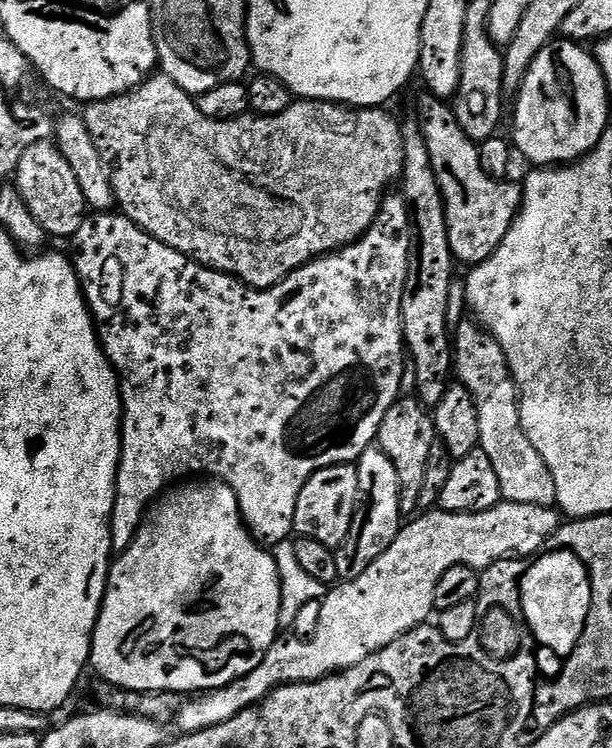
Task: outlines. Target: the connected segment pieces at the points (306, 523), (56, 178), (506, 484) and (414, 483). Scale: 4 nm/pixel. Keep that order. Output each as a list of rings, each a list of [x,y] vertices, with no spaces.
[[[355,463],[335,464],[329,468],[318,470],[302,486],[302,494],[298,494],[298,506],[294,510],[294,532],[297,537],[305,536],[314,542],[322,542],[322,546],[333,550],[344,543],[350,534],[352,519],[356,513],[356,505],[360,500],[360,474]]]
[[[40,141],[24,148],[14,173],[14,187],[22,194],[22,200],[29,207],[30,214],[33,214],[34,220],[49,237],[71,239],[88,217],[85,195],[78,178],[59,148],[51,141]]]
[[[457,323],[454,328],[454,376],[467,388],[476,403],[479,451],[485,452],[490,462],[494,462],[500,495],[507,503],[553,507],[556,504],[554,478],[522,430],[516,381],[508,369],[508,359],[491,332],[479,323],[468,323]]]
[[[397,399],[396,403],[386,410],[386,418],[382,418],[382,426],[378,437],[378,447],[394,466],[400,483],[400,515],[408,518],[419,509],[419,494],[425,477],[430,446],[437,442],[436,424],[429,409],[419,399]]]

